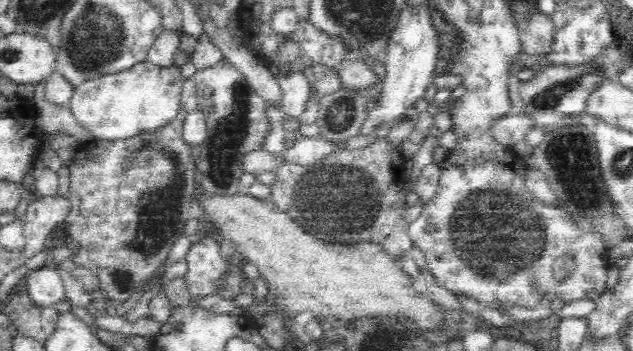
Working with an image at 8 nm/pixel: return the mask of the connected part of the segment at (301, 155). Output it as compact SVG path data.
M297 135L294 146L283 151L282 162L307 167L334 151L337 151L334 150L334 144L320 135L313 138Z

